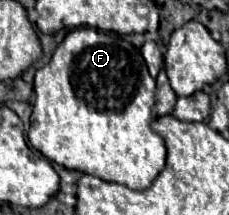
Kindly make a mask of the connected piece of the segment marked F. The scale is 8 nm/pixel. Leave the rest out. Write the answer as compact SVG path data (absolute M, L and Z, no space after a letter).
M84 26L77 27L71 30L65 36L65 40L57 46L57 50L53 52L51 62L35 72L35 104L32 106L32 114L30 117L29 142L45 158L49 158L49 160L53 160L53 162L57 162L57 164L61 164L61 166L65 166L69 170L79 170L79 172L97 176L97 178L107 180L107 182L117 182L117 184L129 186L133 190L145 190L145 188L149 188L153 184L153 180L165 168L165 142L163 142L163 138L157 132L151 130L151 110L155 106L153 90L155 90L155 82L153 82L151 74L147 72L147 64L145 64L141 52L133 44L129 44L127 40L123 40L119 34L113 34L113 32L103 32Z

